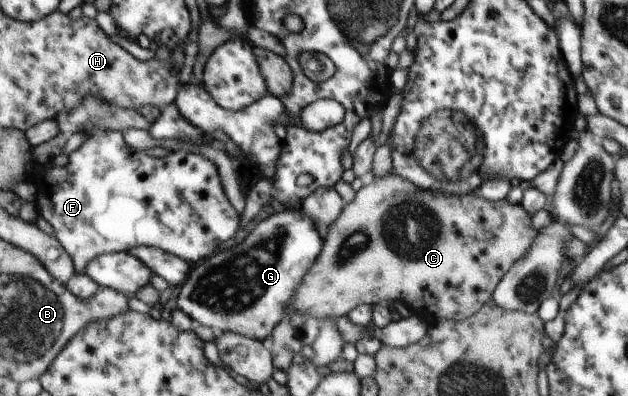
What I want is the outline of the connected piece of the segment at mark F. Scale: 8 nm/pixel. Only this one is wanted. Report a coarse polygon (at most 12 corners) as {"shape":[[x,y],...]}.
{"shape":[[95,130],[43,176],[76,274],[161,249],[193,266],[236,233],[214,163]]}

